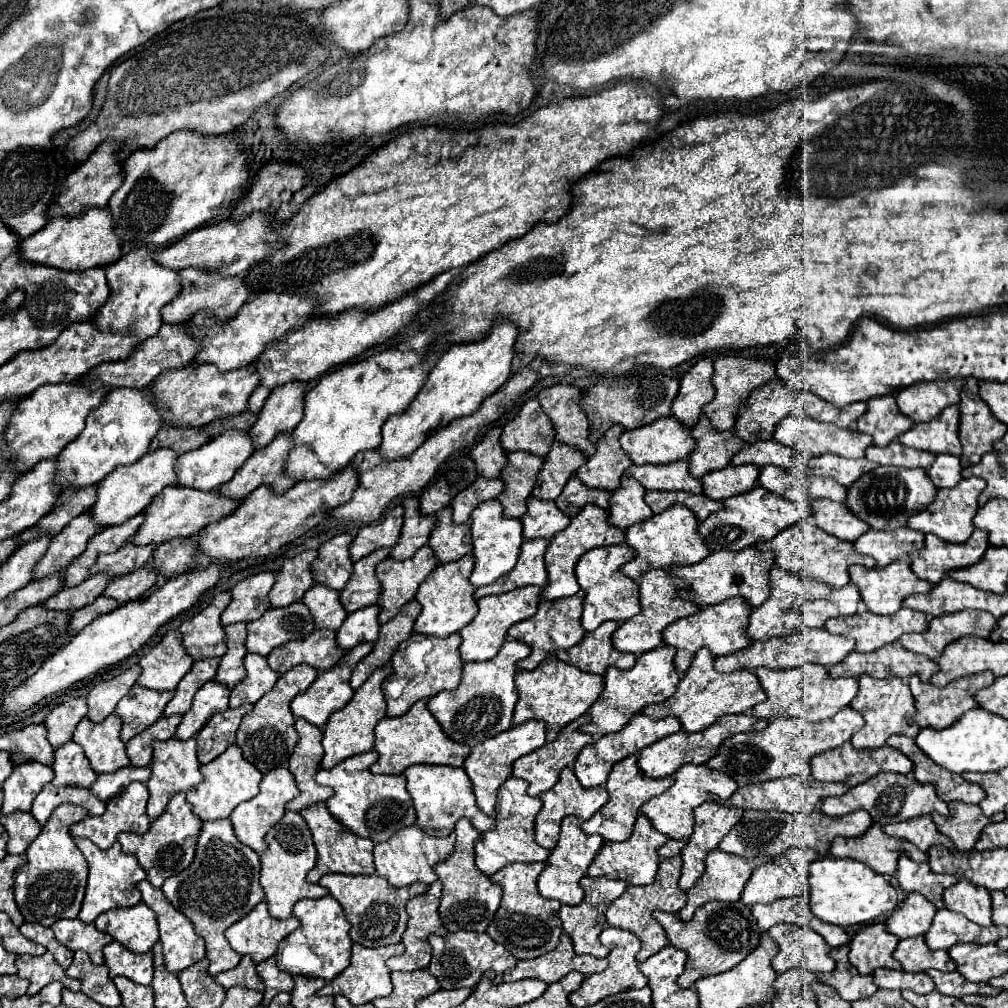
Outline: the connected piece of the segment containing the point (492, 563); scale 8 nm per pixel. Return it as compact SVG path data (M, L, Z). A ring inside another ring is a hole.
M486 500L480 502L470 514L470 530L472 530L472 544L474 544L474 572L470 582L478 588L484 584L492 584L504 572L510 572L518 560L520 544L522 544L522 526L514 518L504 518L500 510L500 502Z

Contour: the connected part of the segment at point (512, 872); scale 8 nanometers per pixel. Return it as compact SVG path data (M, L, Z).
M546 862L508 864L490 876L492 882L498 882L502 886L504 896L486 934L494 942L502 944L512 956L516 956L516 960L532 960L538 958L540 954L550 952L558 944L558 938L562 934L562 922L558 918L560 902L542 898L536 888L536 878L544 868Z

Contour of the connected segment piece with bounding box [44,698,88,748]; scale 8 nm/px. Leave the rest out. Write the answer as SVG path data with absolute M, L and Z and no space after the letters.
M74 698L70 704L58 704L50 714L46 716L46 728L48 728L48 742L58 748L66 744L72 738L72 732L76 724L86 716L88 706L84 698Z

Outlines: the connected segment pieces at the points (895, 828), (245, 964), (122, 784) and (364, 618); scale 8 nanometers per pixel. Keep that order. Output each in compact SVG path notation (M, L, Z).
M920 816L920 818L900 822L900 824L888 824L888 826L884 826L884 832L916 844L922 852L926 852L930 846L936 846L936 844L944 844L946 848L956 850L954 844L936 830L932 816Z
M244 956L234 970L220 972L214 980L216 980L220 986L224 986L224 988L242 986L242 988L252 988L252 990L264 992L264 982L262 982L260 976L256 974L256 966L252 964L252 958L248 958L248 956Z
M128 766L128 768L120 768L112 774L98 774L96 782L90 786L90 792L96 794L100 800L110 800L112 796L116 796L118 792L122 792L130 782L148 782L150 778L150 768L144 766L144 768L134 768L134 766Z
M368 606L348 614L340 630L336 632L336 642L342 650L350 650L362 642L376 642L378 638L378 606Z

